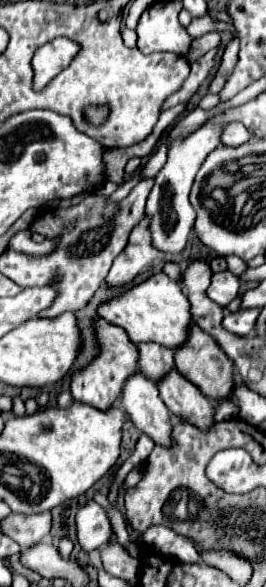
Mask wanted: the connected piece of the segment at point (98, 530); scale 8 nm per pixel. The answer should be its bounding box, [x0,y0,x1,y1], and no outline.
[76,501,112,551]

